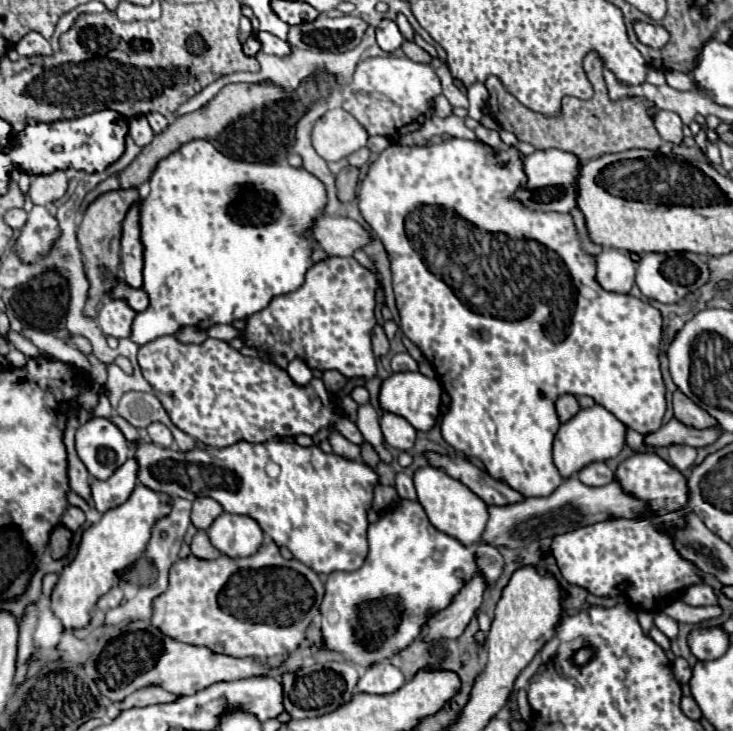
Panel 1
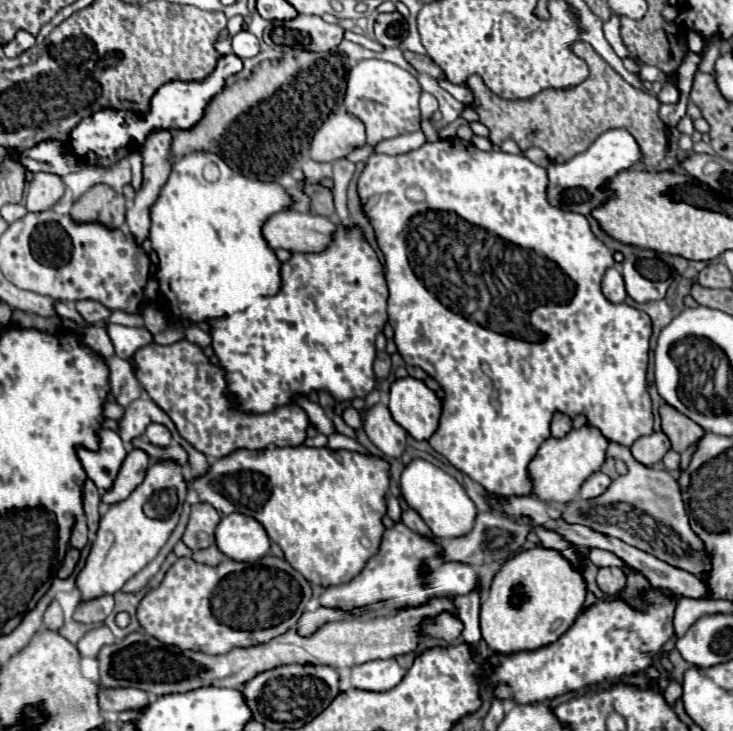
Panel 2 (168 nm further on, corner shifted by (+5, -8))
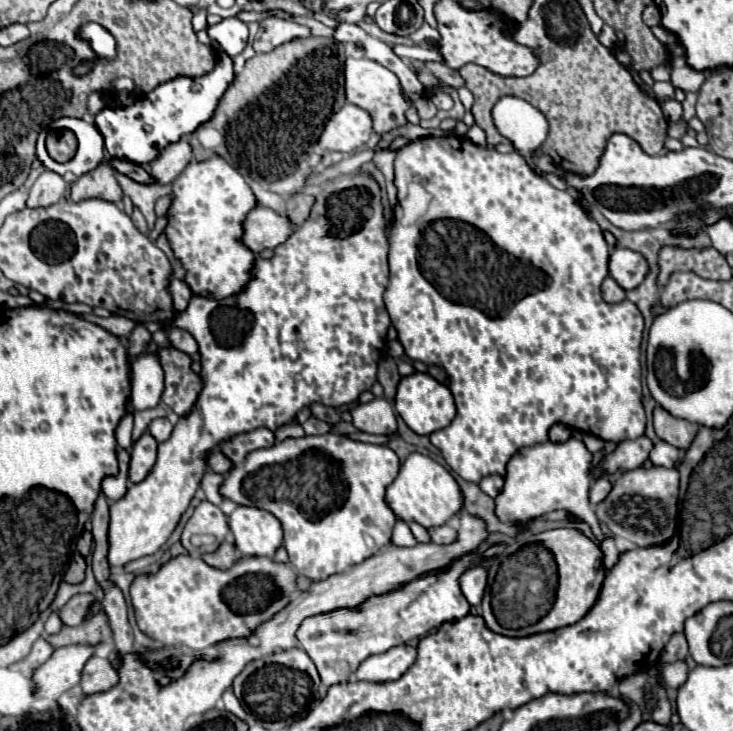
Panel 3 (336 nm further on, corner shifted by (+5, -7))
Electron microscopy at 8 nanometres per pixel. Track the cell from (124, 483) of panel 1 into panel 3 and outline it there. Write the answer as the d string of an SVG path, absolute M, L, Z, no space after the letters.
M144 433L132 447L132 459L130 459L130 481L138 483L142 481L150 469L156 463L156 439L150 433Z

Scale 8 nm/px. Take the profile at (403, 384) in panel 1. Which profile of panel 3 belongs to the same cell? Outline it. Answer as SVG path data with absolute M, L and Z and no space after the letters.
M412 373L408 377L402 377L394 405L396 405L396 411L400 413L400 417L406 421L406 425L418 435L430 435L432 431L444 429L456 415L456 407L454 407L450 389L446 385L438 383L428 373Z

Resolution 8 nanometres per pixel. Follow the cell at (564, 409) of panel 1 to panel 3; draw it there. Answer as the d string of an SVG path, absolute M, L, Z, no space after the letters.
M556 423L556 425L552 425L550 431L548 431L548 439L550 439L552 443L564 443L566 439L570 439L570 429L568 429L566 425Z

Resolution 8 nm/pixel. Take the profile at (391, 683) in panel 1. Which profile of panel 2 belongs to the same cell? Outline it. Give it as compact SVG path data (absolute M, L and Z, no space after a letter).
M372 660L352 668L350 682L352 688L366 690L366 692L386 692L394 688L402 678L404 670L398 666L396 660Z

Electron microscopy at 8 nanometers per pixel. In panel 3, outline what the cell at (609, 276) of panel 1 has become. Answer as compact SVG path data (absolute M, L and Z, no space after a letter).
M606 277L602 283L602 297L606 303L620 303L624 301L624 289L618 287L618 283L614 283L612 277Z

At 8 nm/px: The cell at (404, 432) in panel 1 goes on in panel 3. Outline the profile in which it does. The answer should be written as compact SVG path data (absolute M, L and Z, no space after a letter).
M374 399L370 403L360 403L352 409L352 425L358 431L376 433L376 435L390 435L396 431L396 413L390 401Z

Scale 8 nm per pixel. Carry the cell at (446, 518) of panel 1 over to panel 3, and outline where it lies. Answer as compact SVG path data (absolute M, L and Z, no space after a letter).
M412 453L400 467L398 477L386 489L386 503L406 523L420 523L422 527L438 527L450 521L462 509L462 493L454 477L434 459L422 453Z

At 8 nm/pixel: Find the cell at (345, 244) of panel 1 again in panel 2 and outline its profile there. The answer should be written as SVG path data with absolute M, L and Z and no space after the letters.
M286 210L270 216L262 228L262 234L274 250L286 248L290 252L324 252L332 244L336 224L318 214Z

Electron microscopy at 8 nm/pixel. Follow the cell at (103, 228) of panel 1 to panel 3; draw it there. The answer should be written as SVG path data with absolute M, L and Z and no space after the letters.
M102 161L96 169L92 169L86 175L80 175L76 183L72 183L72 201L98 197L118 203L122 199L122 189L114 175L116 169L108 161Z

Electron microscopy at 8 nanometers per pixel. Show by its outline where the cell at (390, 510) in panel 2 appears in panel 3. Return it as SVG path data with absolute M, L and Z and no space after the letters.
M398 521L396 527L394 527L394 533L392 533L392 543L398 545L398 547L414 547L416 545L416 539L410 531L410 527L404 523L404 521Z

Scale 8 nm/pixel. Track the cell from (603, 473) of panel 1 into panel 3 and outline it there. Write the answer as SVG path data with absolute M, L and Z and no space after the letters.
M606 477L594 479L592 481L592 487L590 487L590 503L592 505L598 505L600 501L604 501L606 495L610 493L610 489L612 489L612 483Z

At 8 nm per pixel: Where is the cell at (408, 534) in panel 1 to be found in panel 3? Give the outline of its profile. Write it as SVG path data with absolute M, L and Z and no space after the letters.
M480 565L470 567L470 571L466 571L460 579L460 587L462 587L462 593L468 599L468 603L478 605L482 601L484 589L486 589L486 569Z

